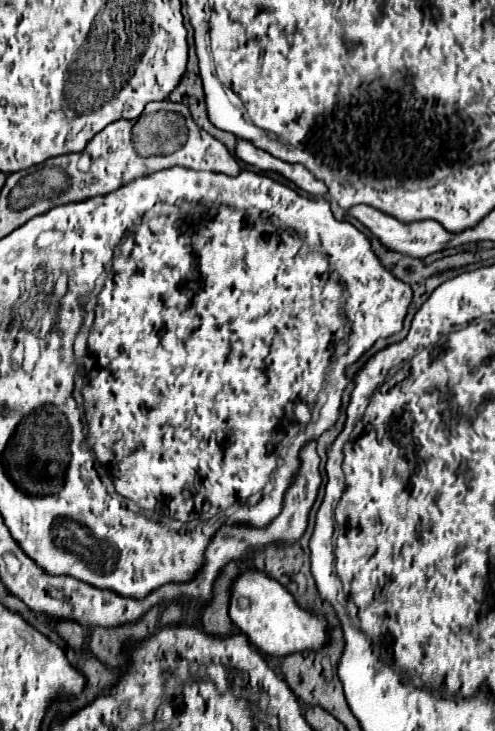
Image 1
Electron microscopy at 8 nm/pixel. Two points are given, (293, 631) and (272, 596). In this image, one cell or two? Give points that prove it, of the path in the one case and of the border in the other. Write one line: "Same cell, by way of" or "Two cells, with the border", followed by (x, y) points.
Same cell, by way of (297, 630), (279, 607)

